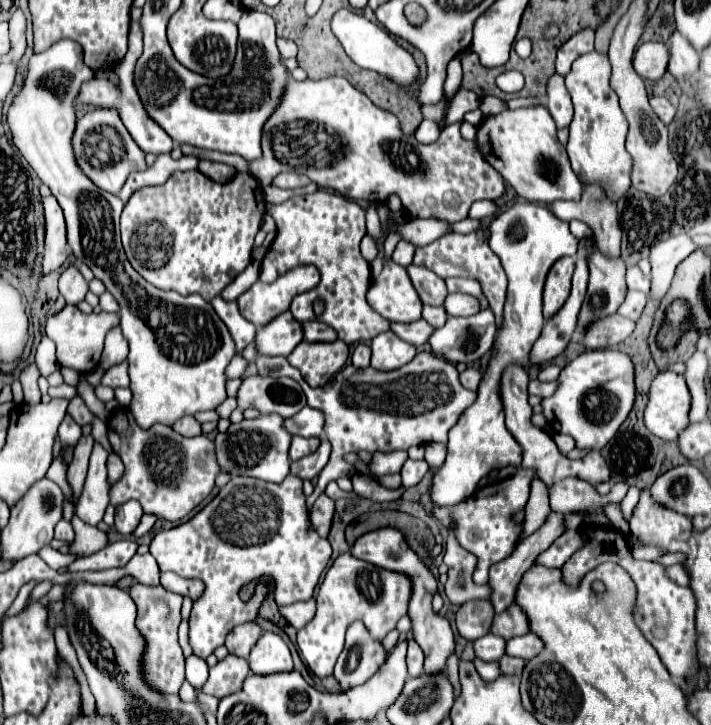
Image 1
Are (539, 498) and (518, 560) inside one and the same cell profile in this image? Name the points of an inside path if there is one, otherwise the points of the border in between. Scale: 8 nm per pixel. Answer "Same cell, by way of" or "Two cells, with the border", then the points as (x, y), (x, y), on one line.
Two cells, with the border (517, 546), (528, 536), (534, 534), (536, 530), (539, 530), (552, 511)

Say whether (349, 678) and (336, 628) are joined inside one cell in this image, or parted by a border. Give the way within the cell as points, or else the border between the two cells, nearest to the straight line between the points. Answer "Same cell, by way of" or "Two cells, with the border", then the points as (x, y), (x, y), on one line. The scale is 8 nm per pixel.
Two cells, with the border (333, 676), (333, 671), (338, 656), (342, 653), (345, 635), (350, 624), (353, 624), (355, 621), (362, 621), (375, 639), (382, 639)

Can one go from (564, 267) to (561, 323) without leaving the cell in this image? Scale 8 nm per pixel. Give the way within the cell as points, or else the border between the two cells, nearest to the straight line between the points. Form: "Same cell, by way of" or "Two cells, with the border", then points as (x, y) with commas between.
Two cells, with the border (545, 320), (553, 318), (562, 309), (562, 306), (564, 306), (564, 304), (568, 301), (569, 295), (571, 294), (571, 281), (575, 270), (575, 257)

